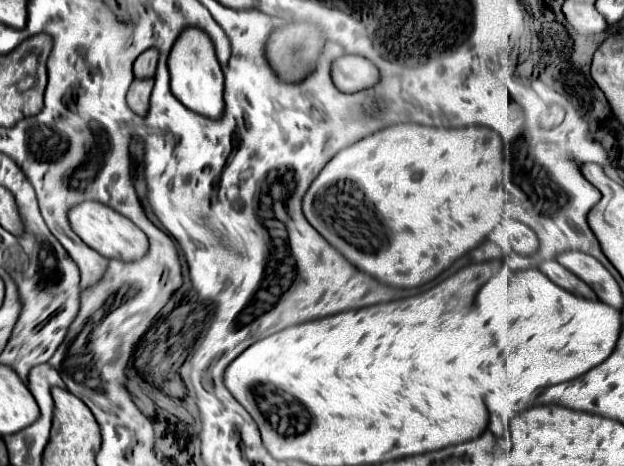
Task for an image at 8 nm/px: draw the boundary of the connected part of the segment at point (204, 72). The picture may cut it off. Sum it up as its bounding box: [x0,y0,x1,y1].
[167,28,223,118]

